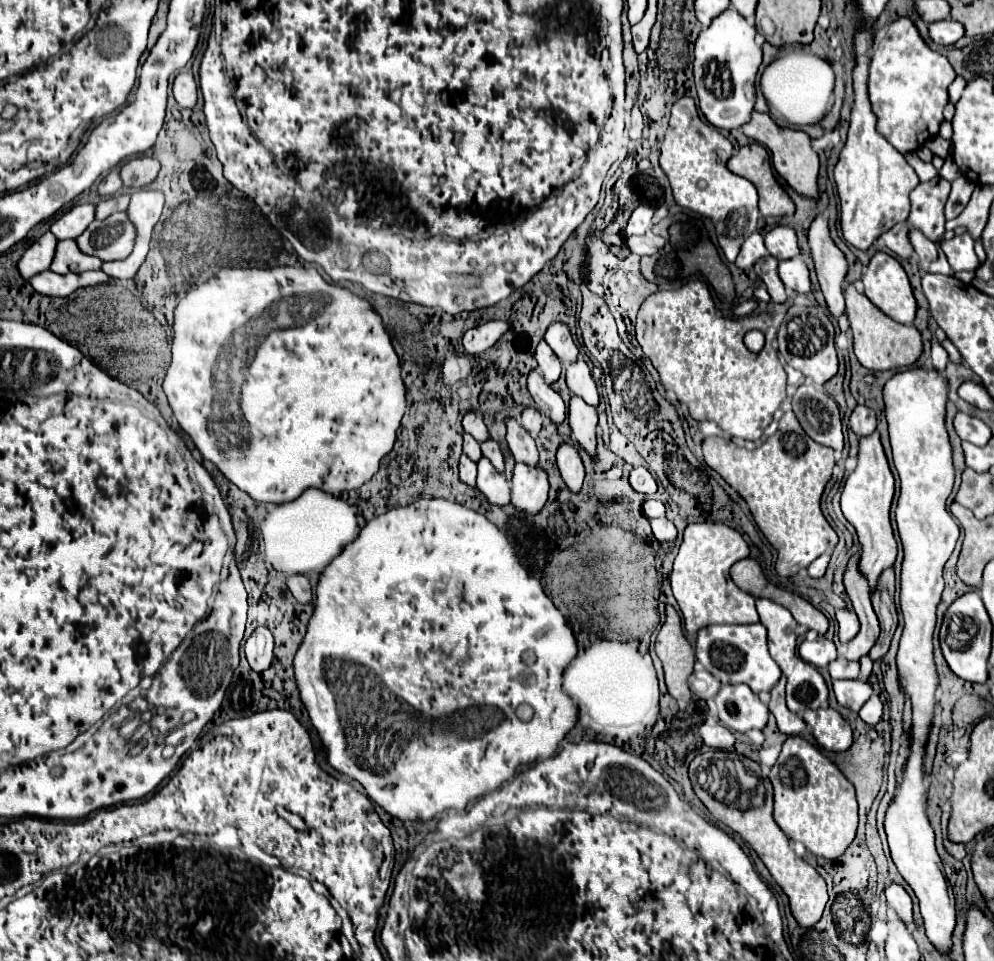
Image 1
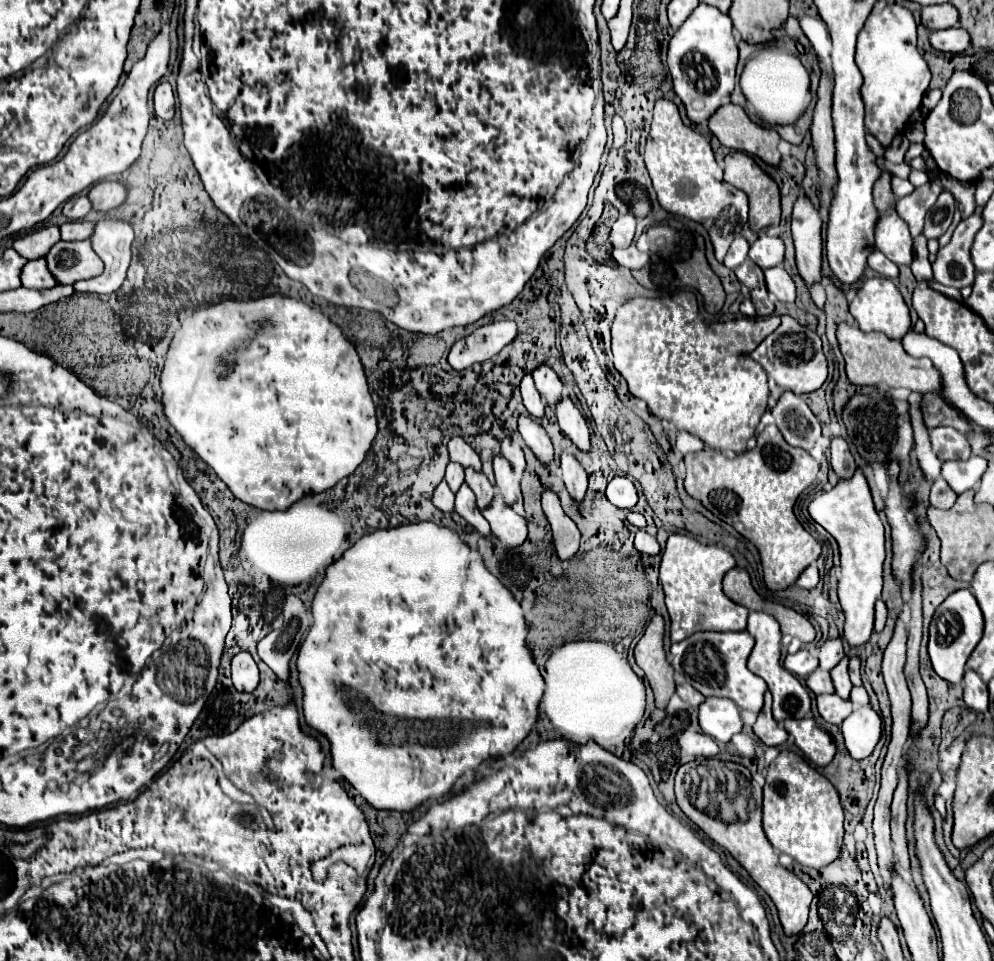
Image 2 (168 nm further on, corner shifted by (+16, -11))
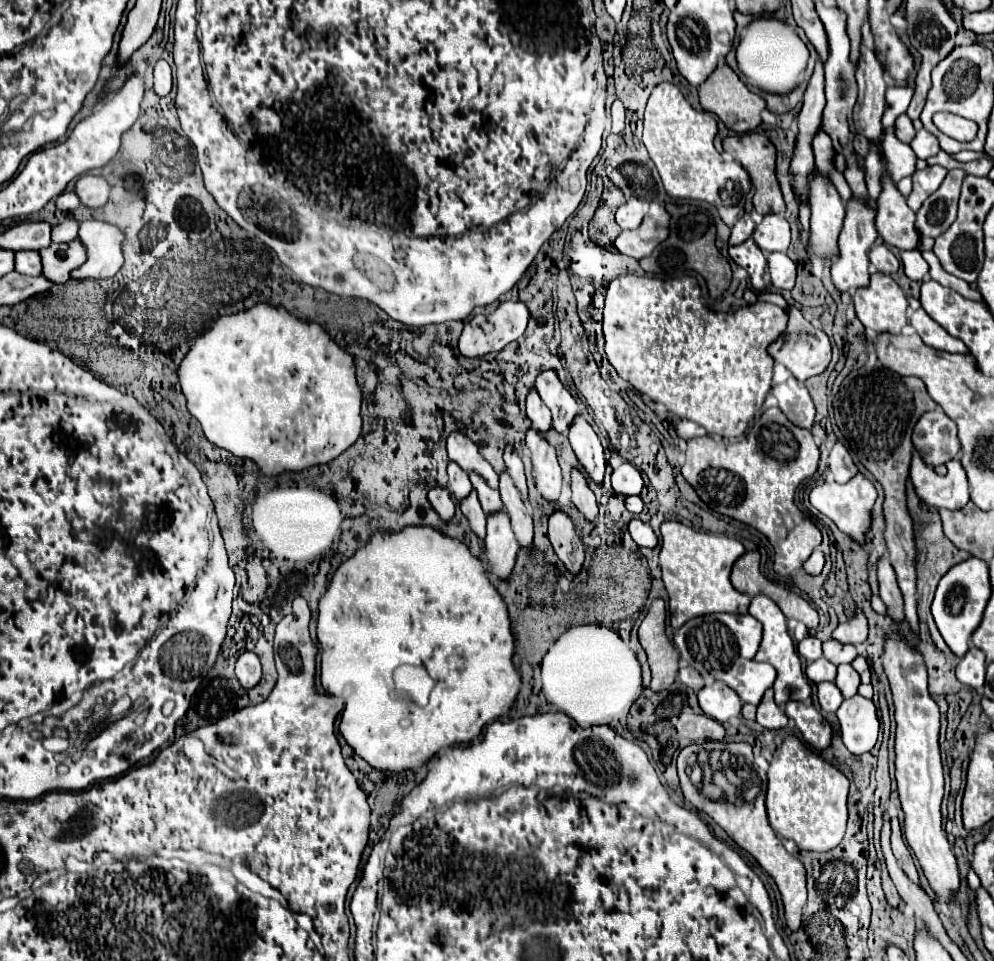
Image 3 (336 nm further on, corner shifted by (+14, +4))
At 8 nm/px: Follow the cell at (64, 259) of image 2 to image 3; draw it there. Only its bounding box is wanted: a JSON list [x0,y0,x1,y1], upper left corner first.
[40,239,86,283]

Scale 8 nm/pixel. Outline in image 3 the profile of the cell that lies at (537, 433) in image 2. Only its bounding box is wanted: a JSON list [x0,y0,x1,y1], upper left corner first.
[526,427,562,501]

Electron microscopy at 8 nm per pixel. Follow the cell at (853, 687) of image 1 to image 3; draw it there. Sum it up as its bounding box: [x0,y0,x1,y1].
[816,683,844,713]

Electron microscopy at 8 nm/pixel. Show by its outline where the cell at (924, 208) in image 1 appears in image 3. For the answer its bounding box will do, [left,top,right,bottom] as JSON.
[908,165,948,211]

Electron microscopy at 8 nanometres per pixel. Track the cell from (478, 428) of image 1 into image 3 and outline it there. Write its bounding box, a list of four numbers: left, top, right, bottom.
[448,433,498,489]

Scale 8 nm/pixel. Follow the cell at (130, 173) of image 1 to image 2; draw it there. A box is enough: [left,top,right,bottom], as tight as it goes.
[88,180,128,212]

